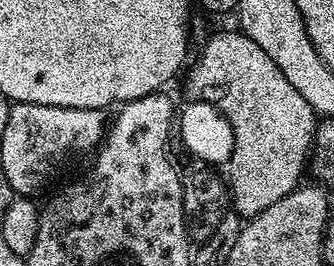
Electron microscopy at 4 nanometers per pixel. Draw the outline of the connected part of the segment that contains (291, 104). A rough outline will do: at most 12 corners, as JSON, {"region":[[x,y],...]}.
{"region":[[239,29],[188,74],[220,90],[230,206],[258,216],[301,185],[318,116]]}

